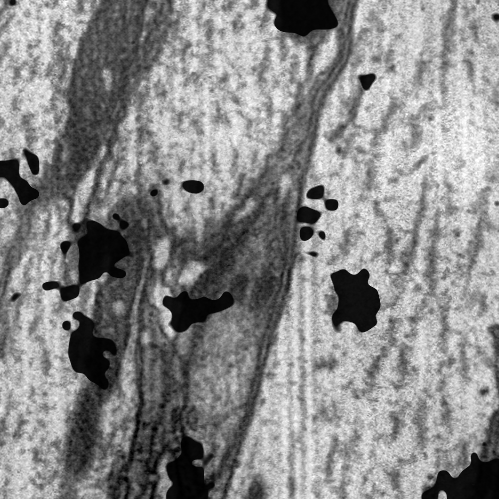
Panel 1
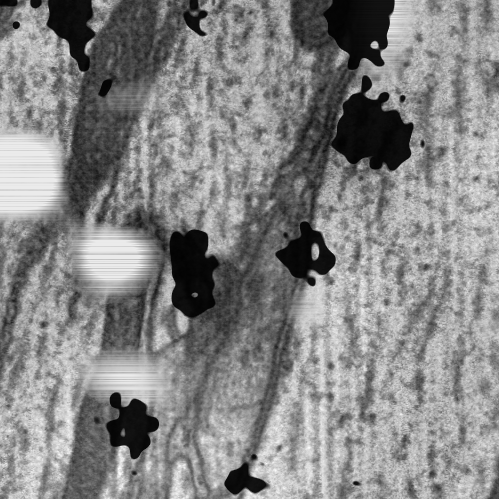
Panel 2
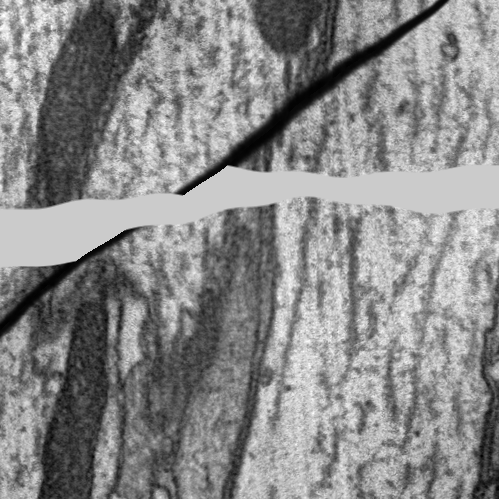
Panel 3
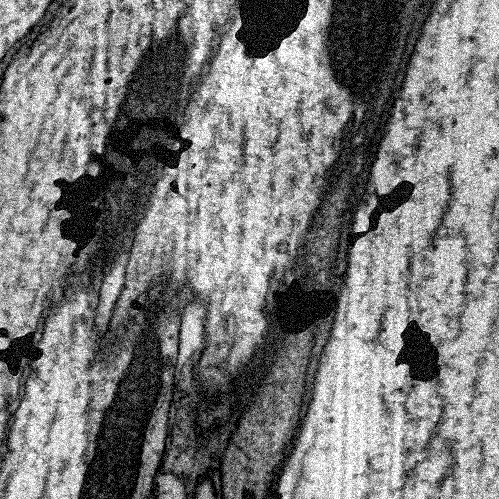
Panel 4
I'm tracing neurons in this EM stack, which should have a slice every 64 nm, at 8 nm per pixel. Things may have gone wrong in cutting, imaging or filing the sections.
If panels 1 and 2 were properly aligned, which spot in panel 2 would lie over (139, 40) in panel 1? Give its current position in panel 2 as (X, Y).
(152, 37)

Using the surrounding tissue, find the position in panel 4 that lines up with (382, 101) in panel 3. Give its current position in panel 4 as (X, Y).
(467, 159)

